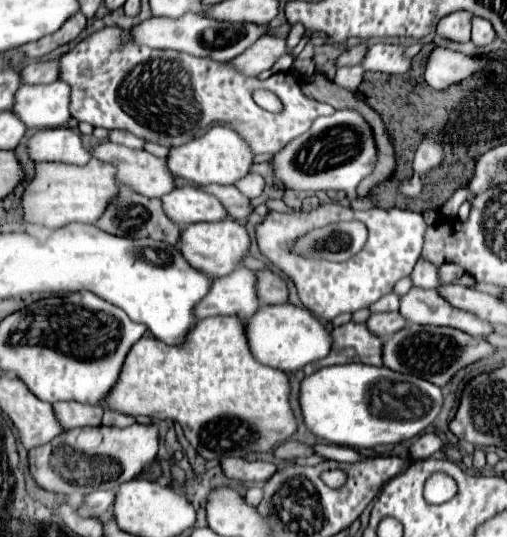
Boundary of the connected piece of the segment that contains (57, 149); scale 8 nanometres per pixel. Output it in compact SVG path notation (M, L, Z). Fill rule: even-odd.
M50 128L36 132L28 142L28 152L36 162L84 166L92 160L92 154L84 148L80 134L72 128Z

